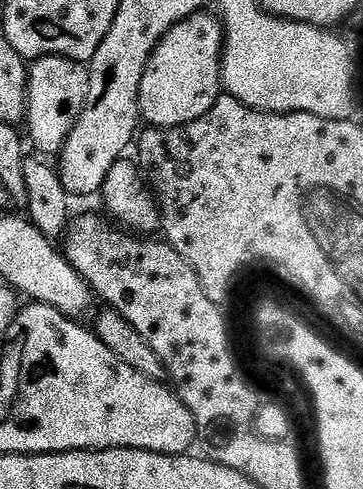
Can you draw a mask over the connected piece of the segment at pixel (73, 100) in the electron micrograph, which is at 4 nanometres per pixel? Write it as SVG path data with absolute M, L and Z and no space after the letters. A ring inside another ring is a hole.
M48 55L36 60L28 68L28 72L29 86L24 118L24 122L29 123L28 142L31 144L32 150L34 147L37 150L34 152L40 153L42 156L60 156L63 145L67 141L75 121L79 121L79 113L83 113L83 105L87 101L89 68L86 64L76 63L73 59Z

